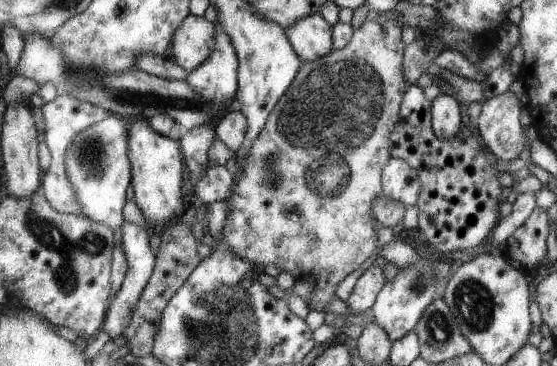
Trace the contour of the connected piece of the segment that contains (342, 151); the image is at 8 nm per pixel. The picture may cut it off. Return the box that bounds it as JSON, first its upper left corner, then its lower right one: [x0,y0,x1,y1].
[225,16,408,310]

